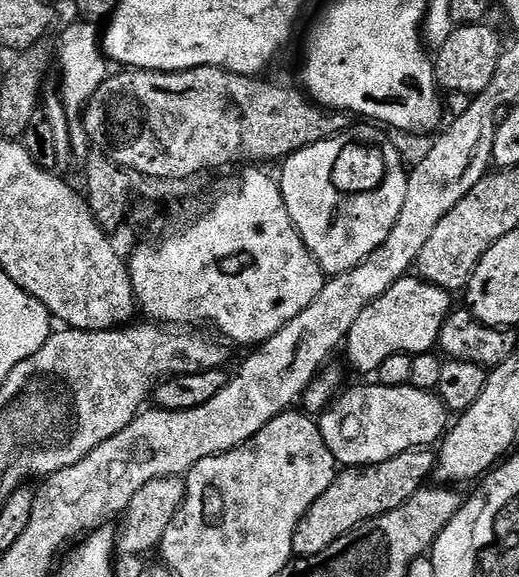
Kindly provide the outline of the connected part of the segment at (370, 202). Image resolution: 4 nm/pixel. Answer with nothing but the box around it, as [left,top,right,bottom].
[278,125,410,277]

